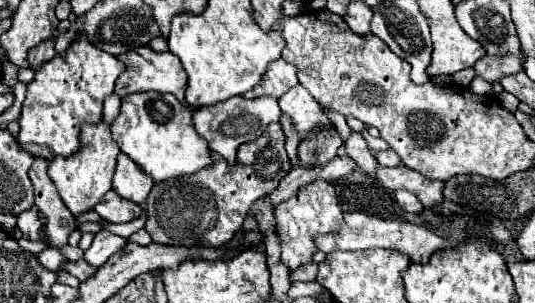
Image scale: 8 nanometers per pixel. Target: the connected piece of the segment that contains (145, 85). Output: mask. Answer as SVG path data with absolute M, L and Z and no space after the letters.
M137 47L131 49L123 55L119 55L119 59L125 63L125 71L119 75L117 83L115 83L114 93L117 93L121 99L137 93L137 91L159 91L159 93L173 93L183 105L185 105L185 83L187 83L187 75L185 69L181 67L181 61L165 51L165 53L155 53L151 47Z

